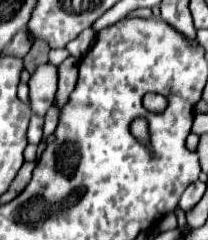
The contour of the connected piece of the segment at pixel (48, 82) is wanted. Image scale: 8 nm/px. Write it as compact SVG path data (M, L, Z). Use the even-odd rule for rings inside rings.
M41 64L29 80L29 90L33 112L45 116L57 92L57 68L53 64Z

